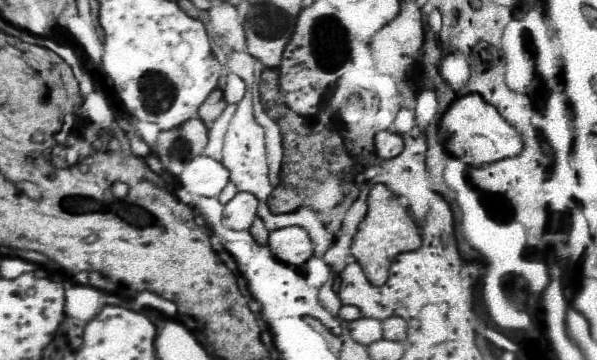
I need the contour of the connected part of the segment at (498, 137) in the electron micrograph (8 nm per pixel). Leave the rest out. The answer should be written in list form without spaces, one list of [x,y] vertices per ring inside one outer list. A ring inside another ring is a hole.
[[[466,94],[456,98],[444,112],[442,120],[438,122],[438,132],[440,142],[448,150],[448,154],[452,154],[454,158],[462,160],[472,168],[492,164],[510,156],[518,156],[522,150],[520,134],[480,94]]]

